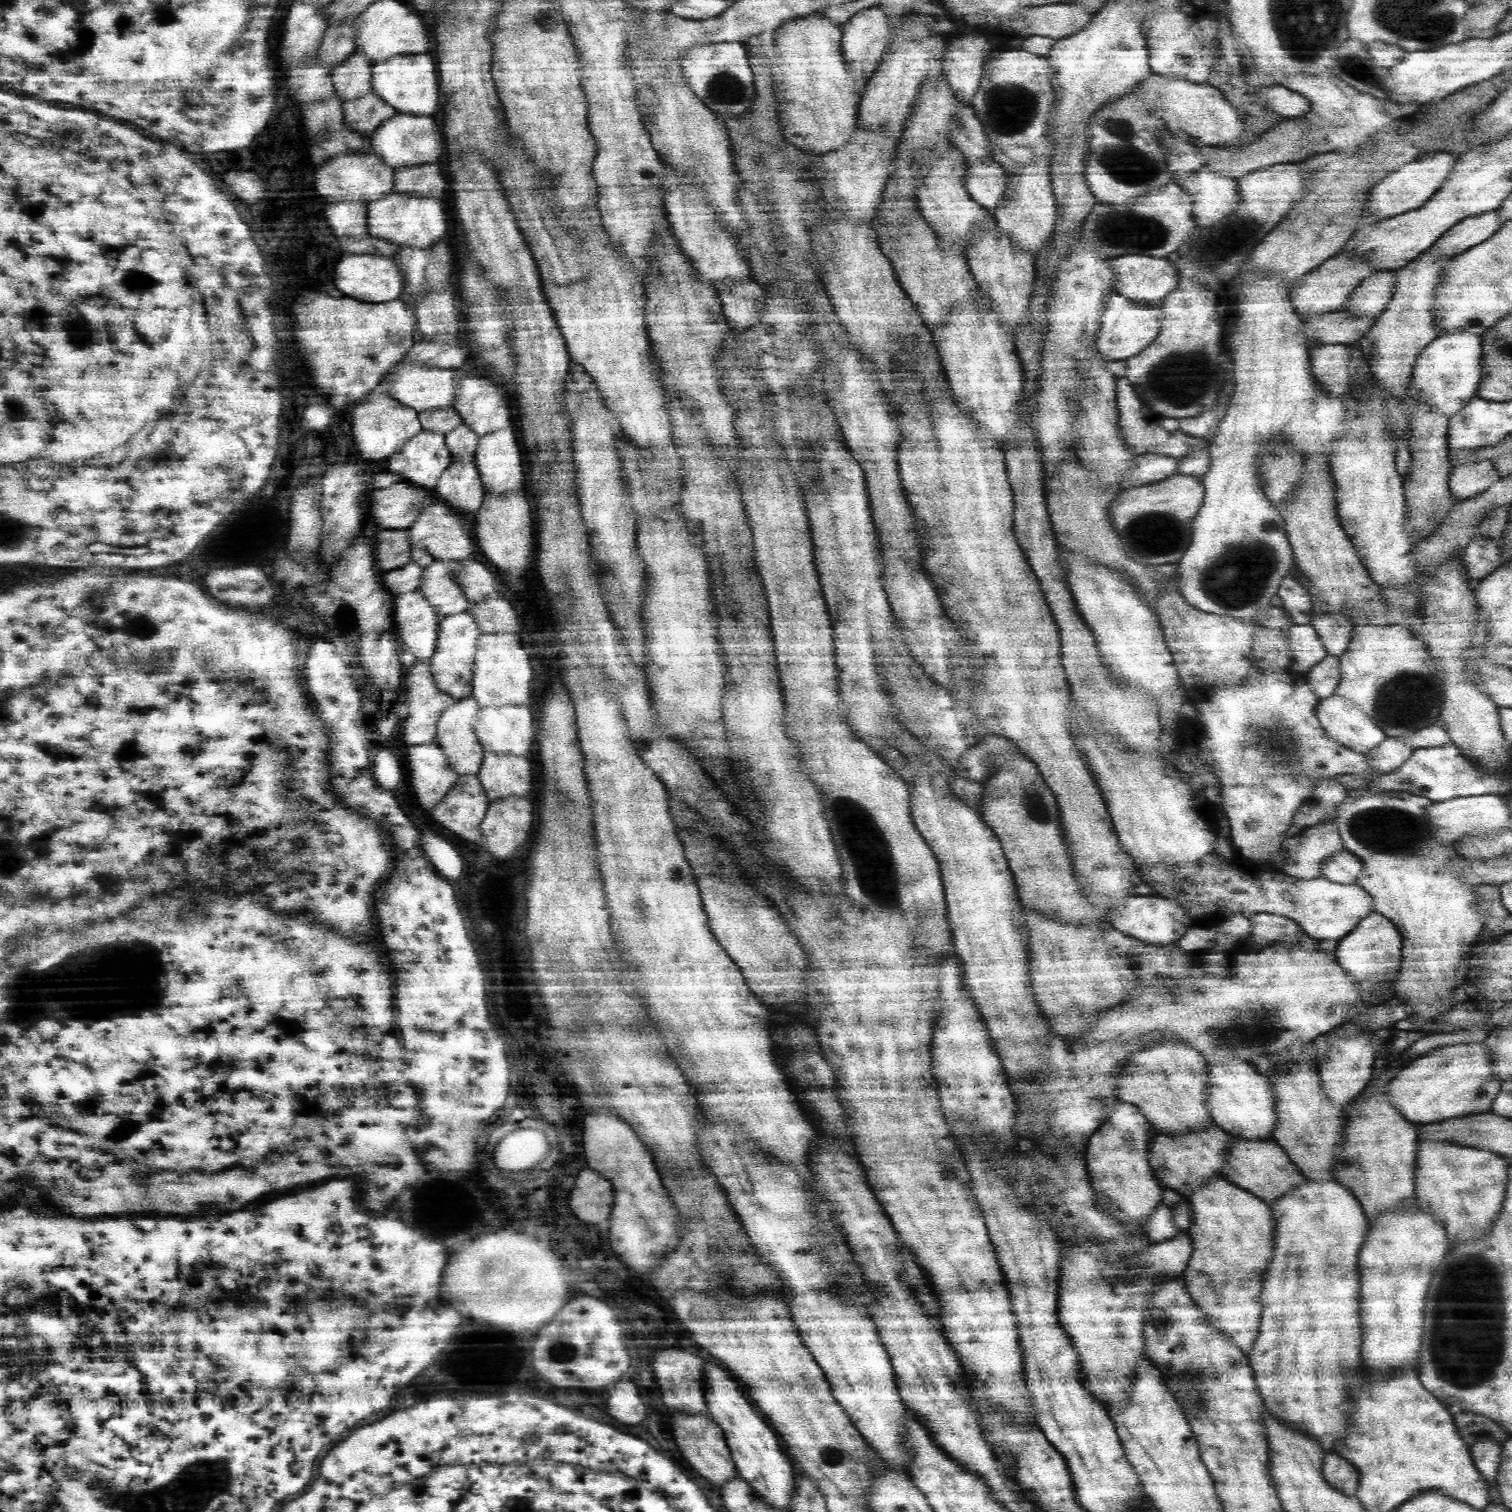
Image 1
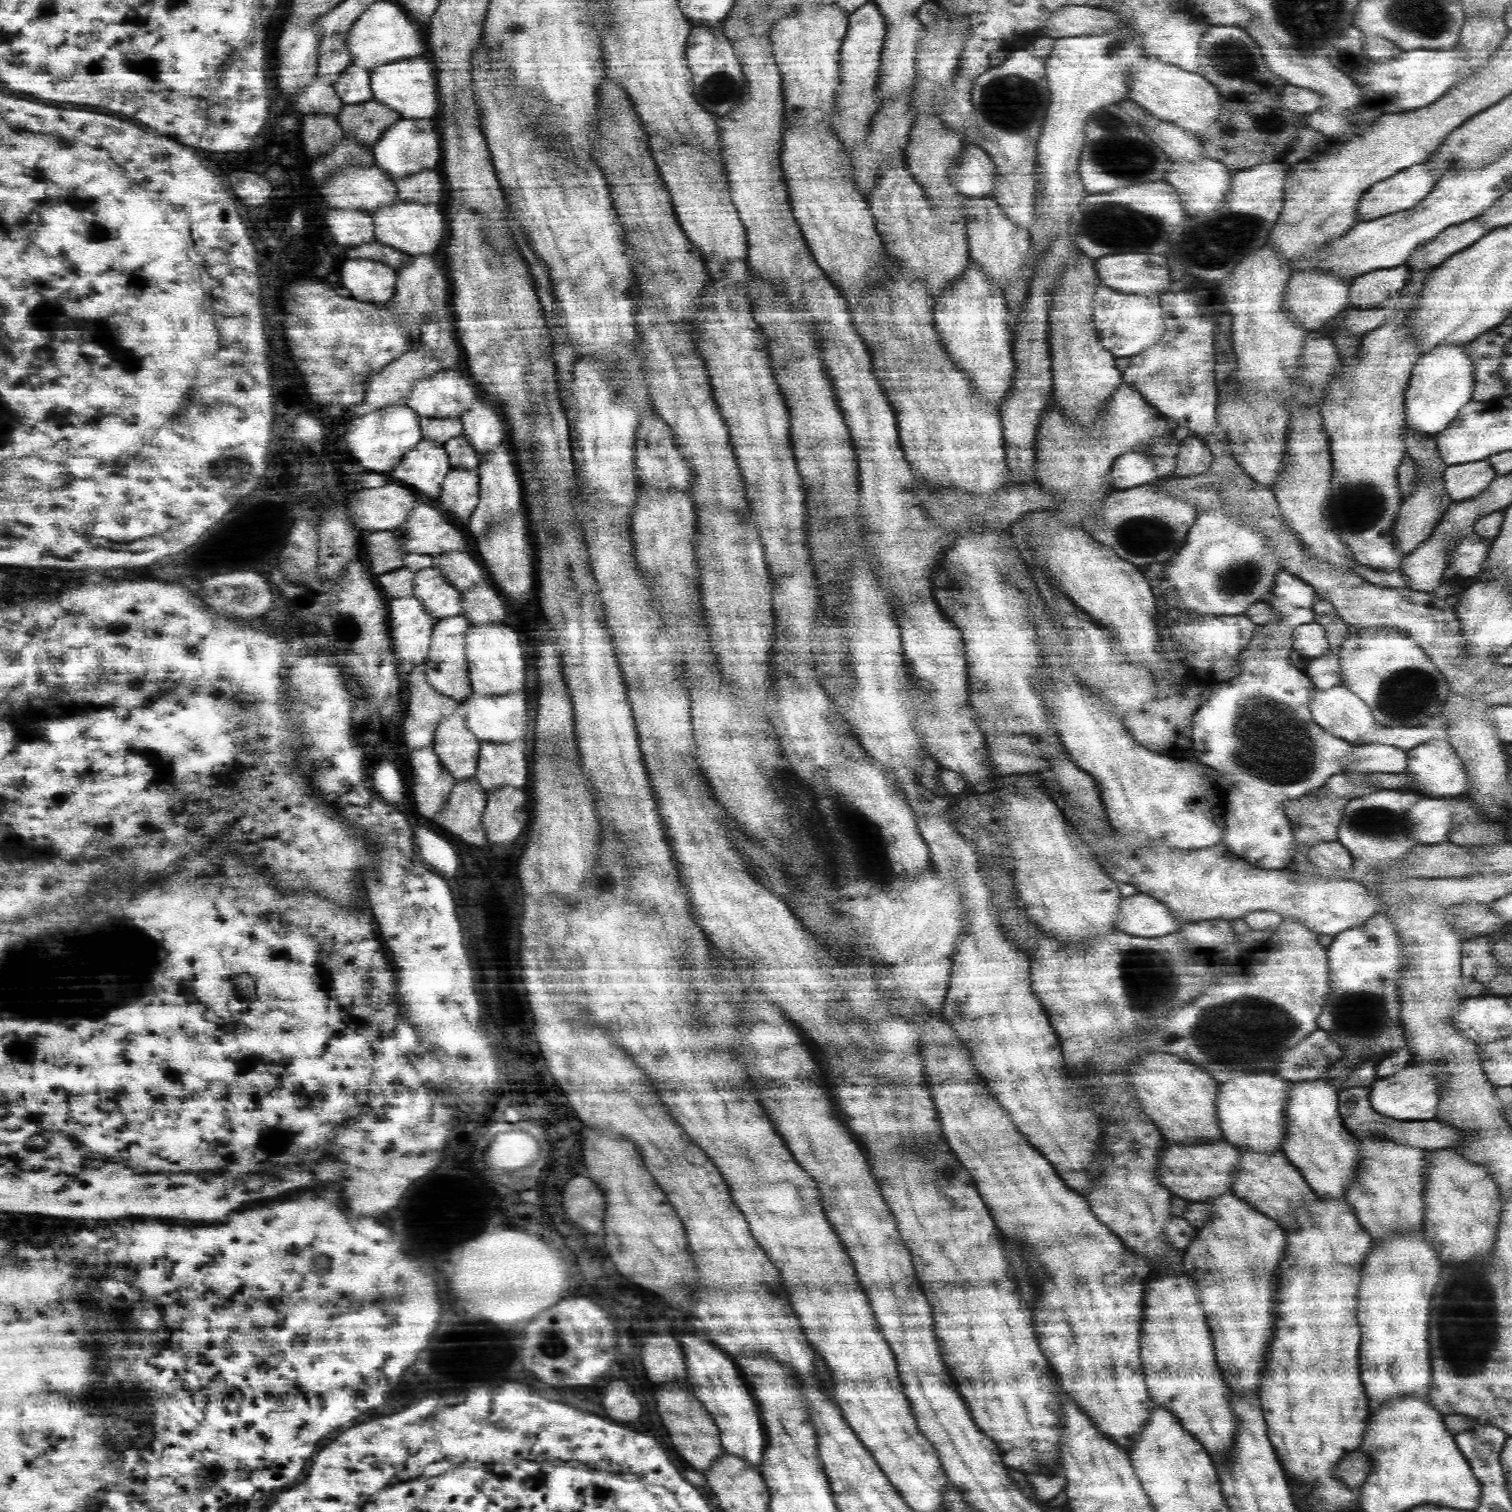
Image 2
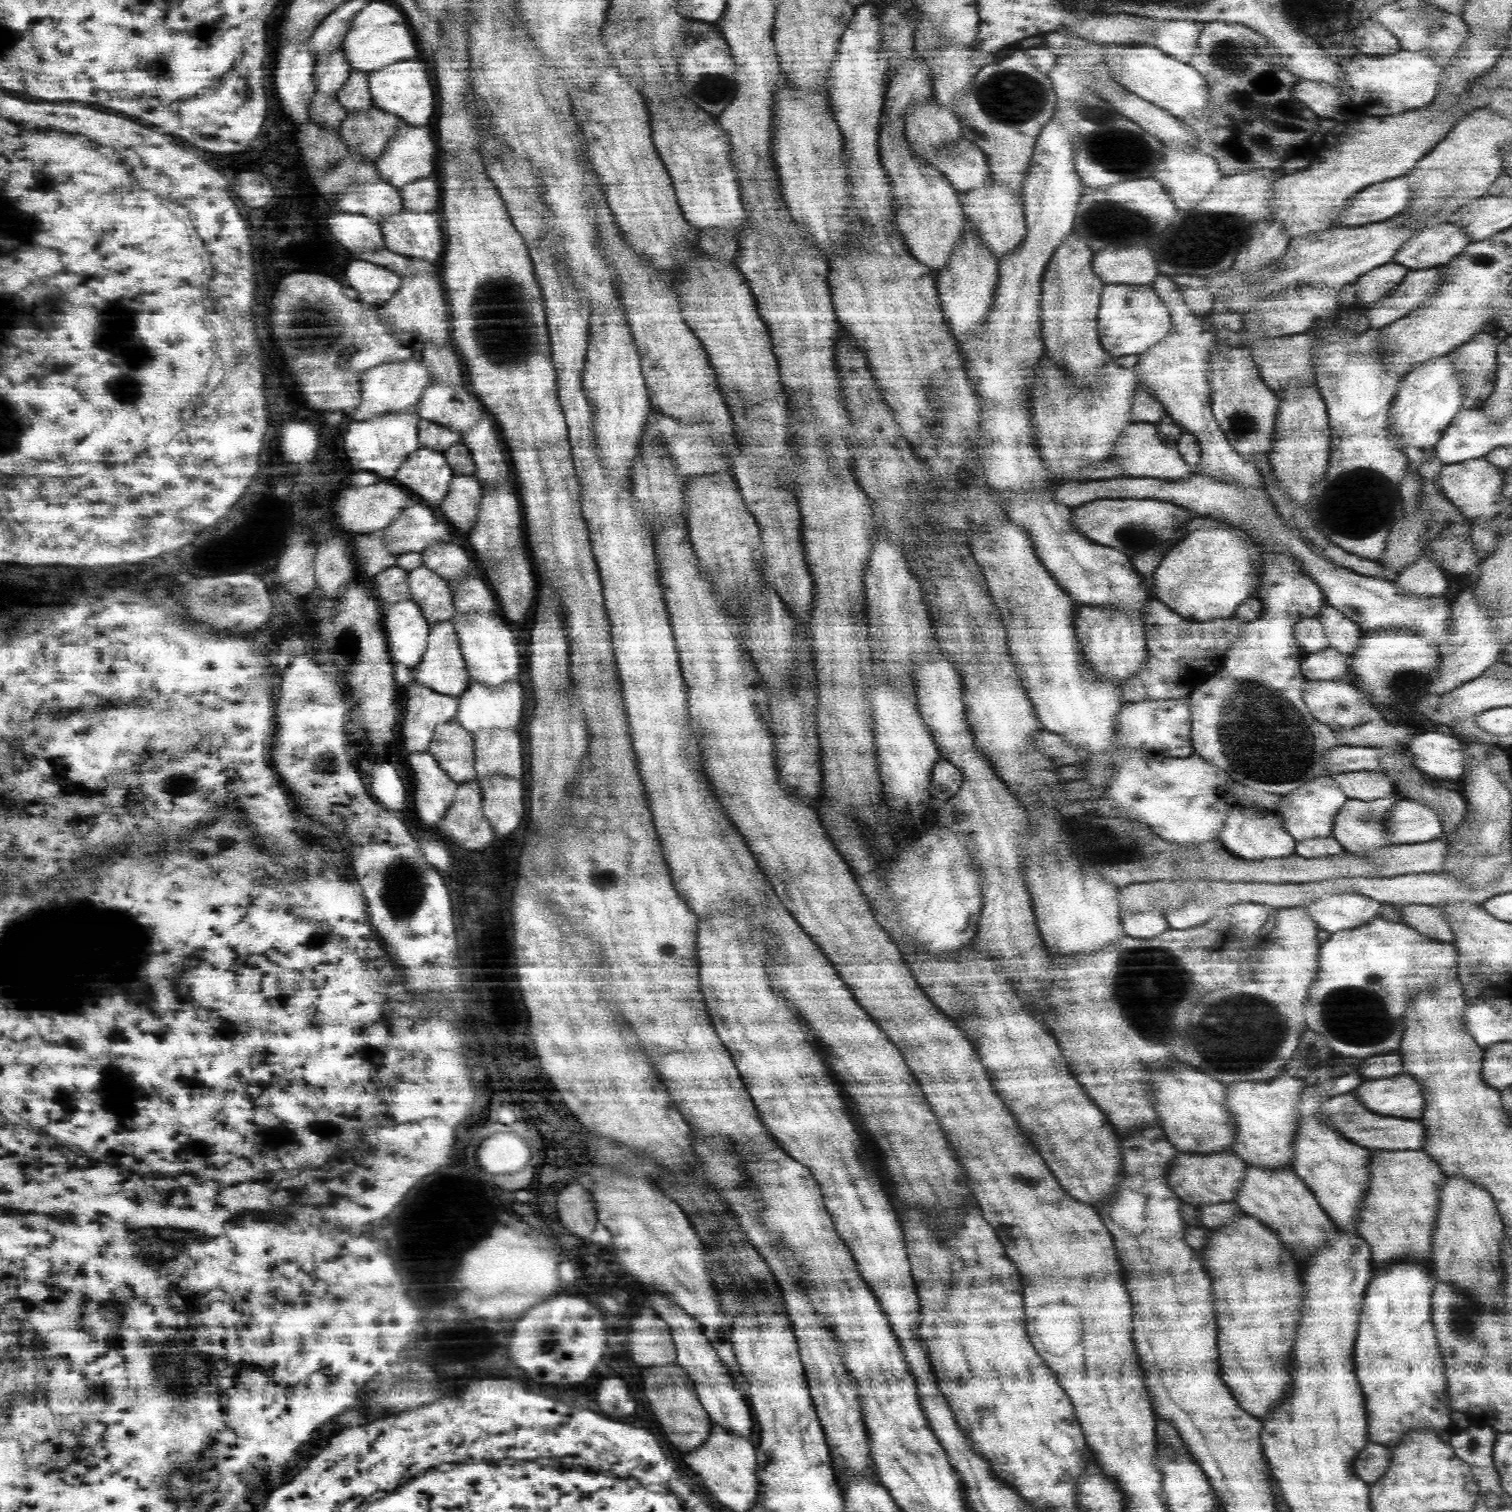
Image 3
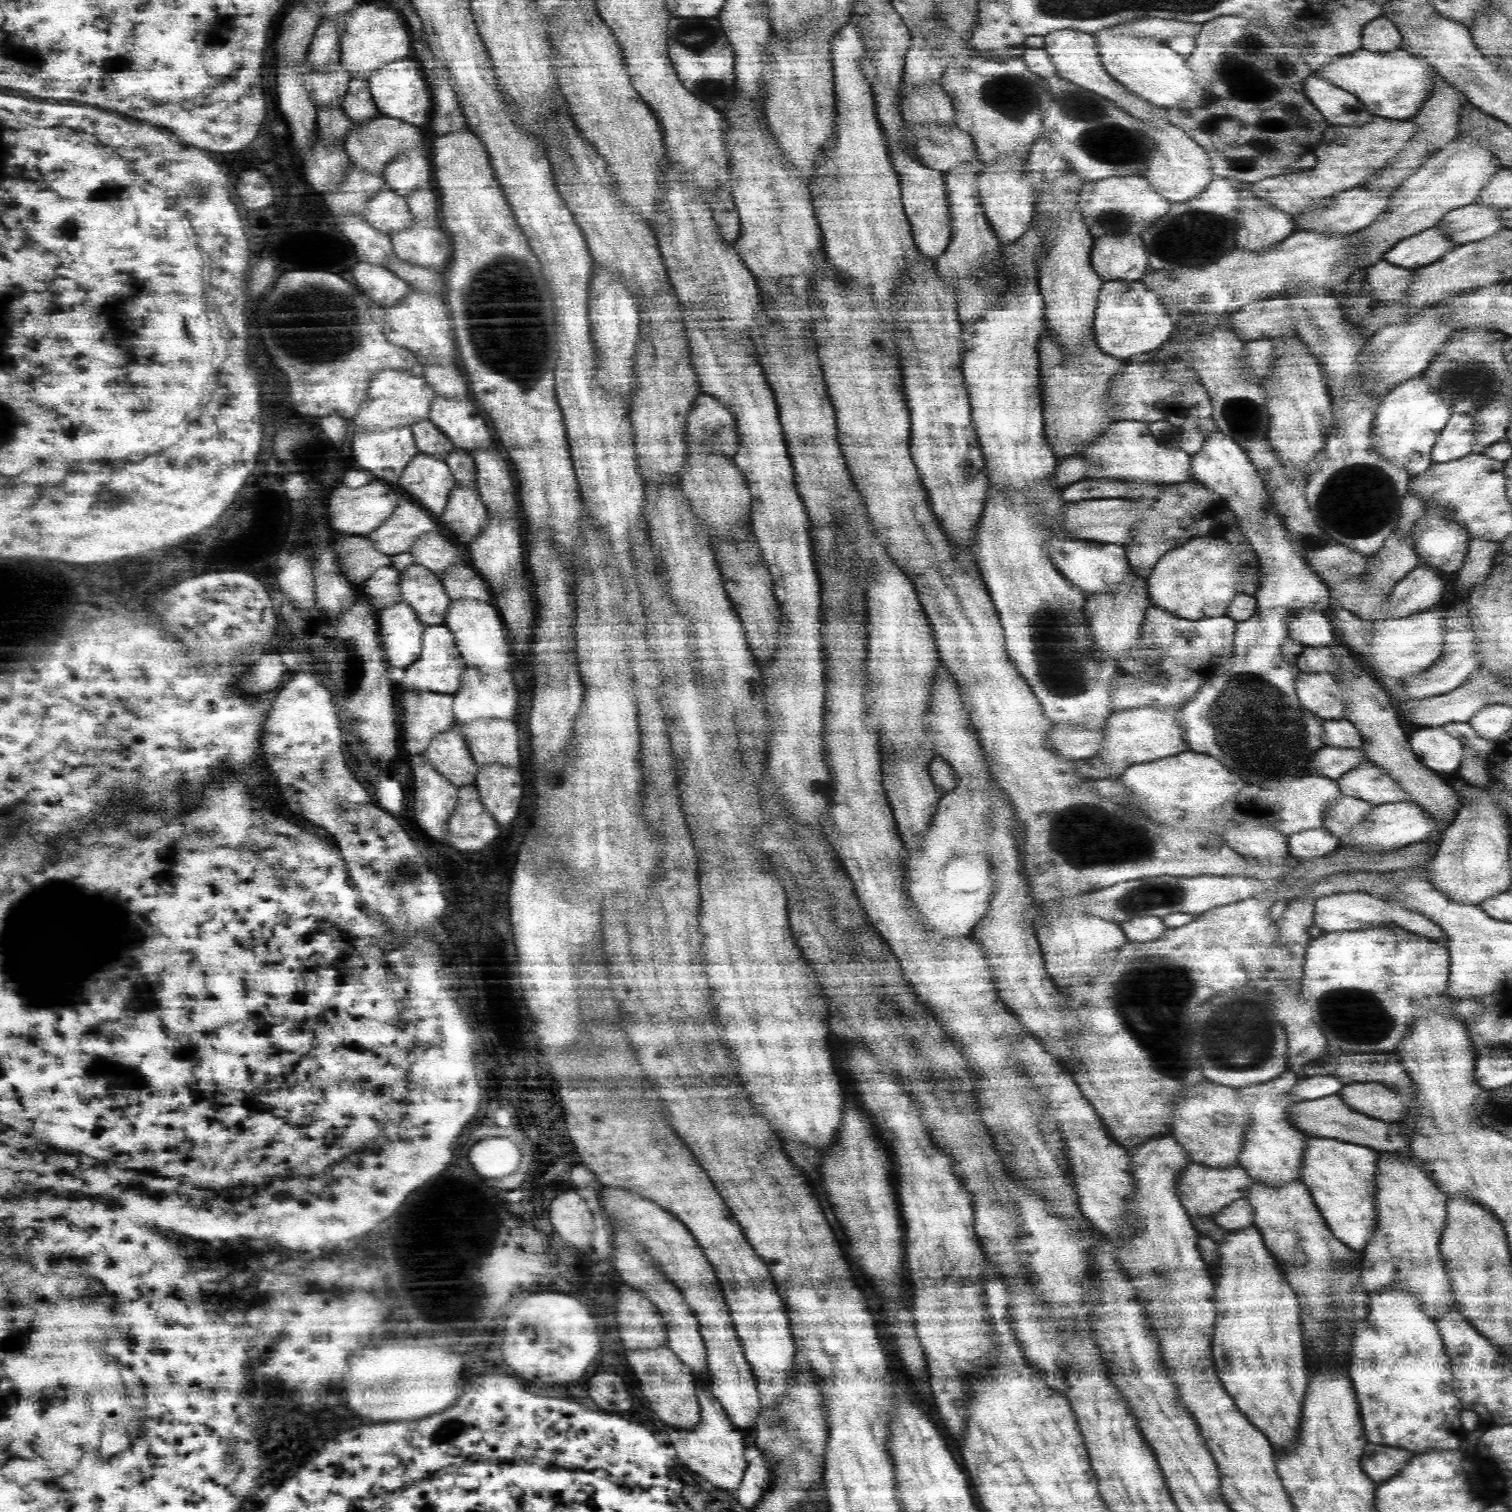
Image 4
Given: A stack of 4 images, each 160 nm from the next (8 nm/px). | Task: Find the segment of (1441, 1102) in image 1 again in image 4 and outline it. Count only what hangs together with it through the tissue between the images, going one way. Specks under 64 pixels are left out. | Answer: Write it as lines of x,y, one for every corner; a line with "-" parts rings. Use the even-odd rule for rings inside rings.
1348,1083
1339,1094
1350,1108
1380,1121
1392,1123
1406,1116
1406,1101
1382,1083

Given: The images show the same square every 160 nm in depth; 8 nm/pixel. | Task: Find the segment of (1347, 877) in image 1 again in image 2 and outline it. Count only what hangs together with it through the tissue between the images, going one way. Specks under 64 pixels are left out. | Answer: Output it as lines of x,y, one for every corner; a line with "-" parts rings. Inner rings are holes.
1320,841
1310,844
1306,852
1309,862
1312,865
1323,868
1327,872
1336,872
1336,870
1350,870
1358,862
1349,851
1339,841

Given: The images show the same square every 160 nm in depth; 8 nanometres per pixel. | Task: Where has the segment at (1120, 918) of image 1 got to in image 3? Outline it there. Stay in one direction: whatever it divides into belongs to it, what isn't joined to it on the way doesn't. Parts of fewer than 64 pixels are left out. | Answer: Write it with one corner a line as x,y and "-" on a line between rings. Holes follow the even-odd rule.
1131,912
1121,915
1123,930
1134,938
1152,938
1168,930
1168,921
1160,912

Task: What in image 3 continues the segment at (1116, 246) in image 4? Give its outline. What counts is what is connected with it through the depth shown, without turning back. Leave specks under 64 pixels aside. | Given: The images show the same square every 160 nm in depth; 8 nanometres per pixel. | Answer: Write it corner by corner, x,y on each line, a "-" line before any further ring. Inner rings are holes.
1140,244
1106,247
1093,256
1093,271
1105,284
1152,285
1158,276
1156,254

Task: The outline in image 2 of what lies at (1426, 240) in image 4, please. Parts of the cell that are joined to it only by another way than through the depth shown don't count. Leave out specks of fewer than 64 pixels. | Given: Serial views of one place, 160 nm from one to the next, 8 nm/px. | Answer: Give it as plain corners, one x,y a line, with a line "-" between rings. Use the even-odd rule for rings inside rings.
1476,218
1452,225
1416,248
1406,264
1410,269
1428,270
1441,265
1449,256
1468,248
1490,230

